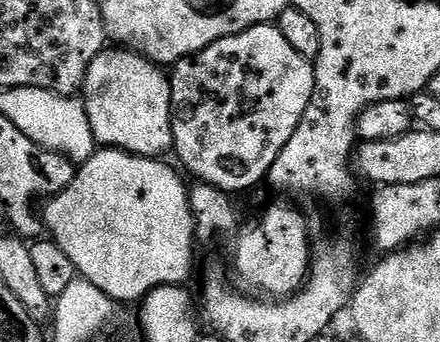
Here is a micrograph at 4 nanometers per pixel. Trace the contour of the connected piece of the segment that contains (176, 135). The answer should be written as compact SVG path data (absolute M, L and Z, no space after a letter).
M271 23L255 25L252 29L245 30L244 33L214 41L212 45L205 47L200 53L195 53L192 57L186 57L178 61L170 70L169 76L171 78L171 140L173 142L173 153L176 153L187 164L187 169L193 176L199 177L195 179L209 185L215 185L218 189L232 195L238 195L242 189L253 188L262 177L264 180L270 174L277 155L281 155L285 143L289 143L289 139L293 139L293 131L297 131L297 127L315 94L314 64L297 51L293 51L293 47L289 47L289 42L285 40L285 35L281 35L279 28Z

